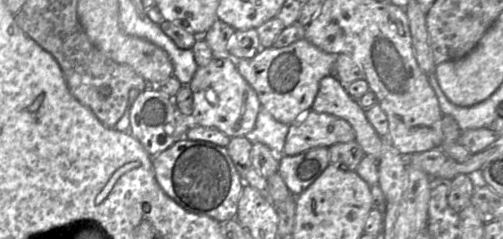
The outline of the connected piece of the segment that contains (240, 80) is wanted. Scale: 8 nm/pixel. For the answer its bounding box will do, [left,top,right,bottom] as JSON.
[189,54,262,138]

